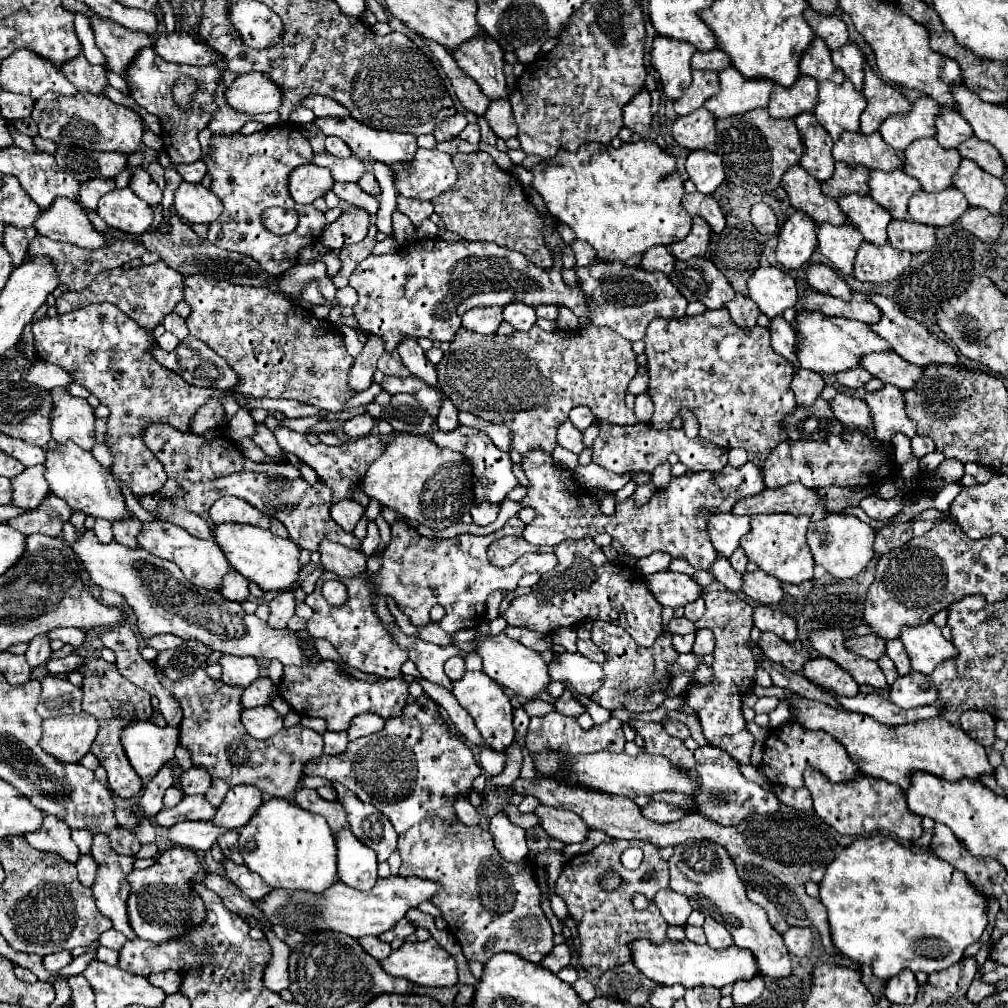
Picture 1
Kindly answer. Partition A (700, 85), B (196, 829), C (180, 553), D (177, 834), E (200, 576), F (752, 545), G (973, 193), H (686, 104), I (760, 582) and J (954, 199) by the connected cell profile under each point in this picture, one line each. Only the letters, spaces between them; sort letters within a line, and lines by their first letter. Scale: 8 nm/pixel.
A H
B D
C E
F
G
I
J

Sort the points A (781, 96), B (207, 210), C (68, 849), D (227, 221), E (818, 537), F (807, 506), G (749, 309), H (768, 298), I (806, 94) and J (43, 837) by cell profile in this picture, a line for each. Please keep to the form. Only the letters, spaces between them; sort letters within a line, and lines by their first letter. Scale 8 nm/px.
A I
B
C J
D
E
F
G
H

